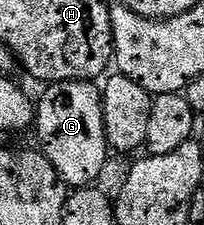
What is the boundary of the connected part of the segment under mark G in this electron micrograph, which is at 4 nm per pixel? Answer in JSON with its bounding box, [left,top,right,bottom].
[34,80,110,189]

